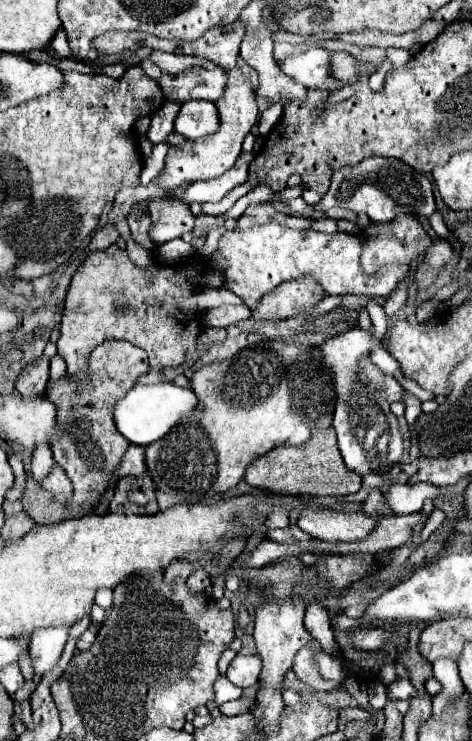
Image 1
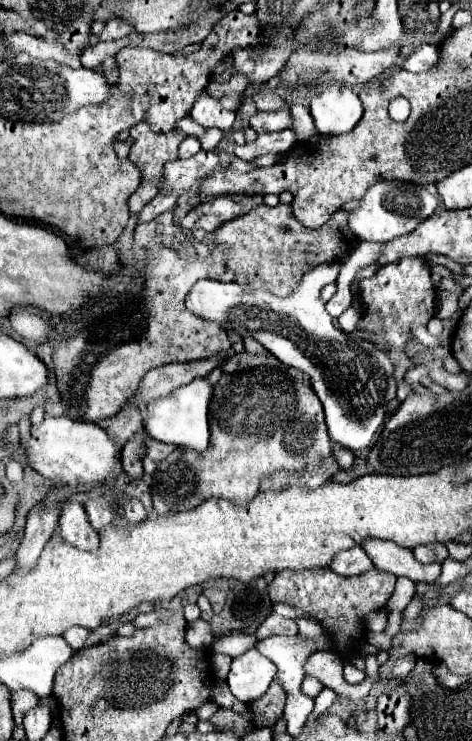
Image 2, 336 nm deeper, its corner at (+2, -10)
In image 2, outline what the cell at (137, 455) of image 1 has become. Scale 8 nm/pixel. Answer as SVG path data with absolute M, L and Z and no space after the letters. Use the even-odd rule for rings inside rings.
M148 440L146 444L146 454L142 458L142 466L144 466L144 474L152 474L158 466L160 460L164 460L170 452L174 452L176 446L170 446L170 444L164 444L164 442L154 442L154 440Z

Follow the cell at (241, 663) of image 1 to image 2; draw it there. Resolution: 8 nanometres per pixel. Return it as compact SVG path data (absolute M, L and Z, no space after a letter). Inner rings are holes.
M252 648L232 660L232 668L226 682L230 686L230 692L240 702L248 704L266 694L274 674L276 668L272 666L272 662Z

